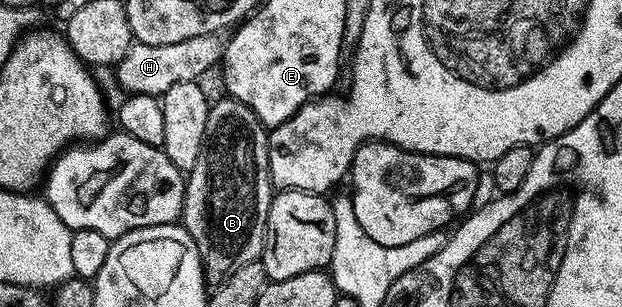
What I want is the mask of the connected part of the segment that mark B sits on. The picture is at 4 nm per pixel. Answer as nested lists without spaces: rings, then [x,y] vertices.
[[[223,96],[208,107],[208,123],[204,147],[198,164],[187,175],[184,187],[182,225],[200,253],[204,265],[204,281],[208,284],[225,282],[242,264],[261,261],[264,253],[264,233],[268,230],[268,213],[274,197],[274,187],[268,167],[269,131],[246,104]]]

